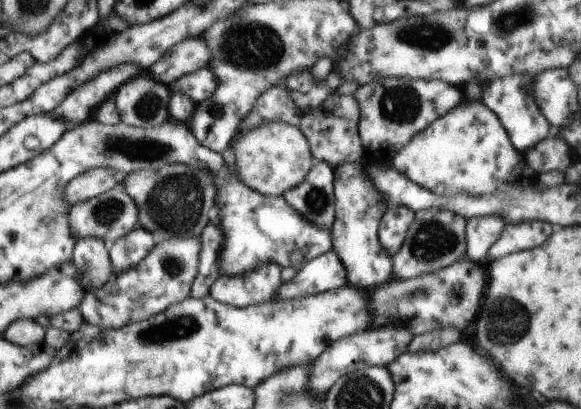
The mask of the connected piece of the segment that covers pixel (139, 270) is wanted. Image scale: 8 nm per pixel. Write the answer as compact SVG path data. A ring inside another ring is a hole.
M201 236L155 240L154 248L135 268L114 276L101 288L87 292L86 298L79 306L86 323L120 329L145 320L186 299L198 269L199 238Z

